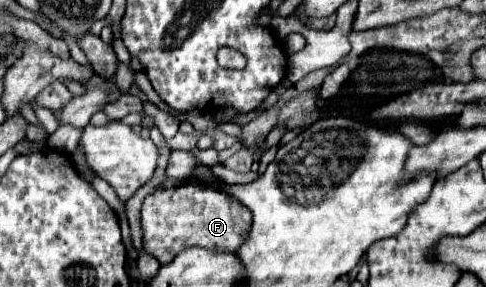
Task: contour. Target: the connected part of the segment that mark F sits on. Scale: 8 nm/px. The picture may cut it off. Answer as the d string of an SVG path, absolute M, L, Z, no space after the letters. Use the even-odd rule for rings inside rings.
M186 183L174 190L156 190L144 198L140 210L142 248L150 256L154 256L160 264L172 262L178 252L190 246L236 252L246 242L250 222L252 222L250 212L234 196L228 196L211 187ZM152 214L158 218L152 218Z

